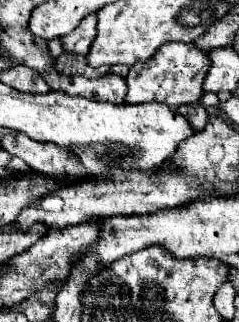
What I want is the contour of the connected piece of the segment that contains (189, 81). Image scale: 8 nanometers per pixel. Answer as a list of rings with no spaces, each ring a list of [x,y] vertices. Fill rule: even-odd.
[[[169,42],[161,46],[147,62],[137,62],[129,68],[129,74],[125,78],[127,82],[125,104],[163,102],[167,106],[181,106],[199,102],[203,94],[201,82],[205,78],[205,70],[209,70],[207,54],[201,54],[201,50],[197,50],[193,44]]]

